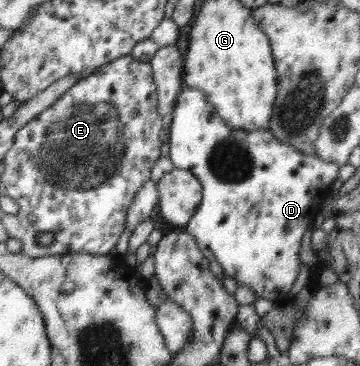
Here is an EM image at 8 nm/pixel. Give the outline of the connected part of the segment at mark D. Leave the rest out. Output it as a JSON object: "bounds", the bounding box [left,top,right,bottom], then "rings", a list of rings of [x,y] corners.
{"bounds":[168,88,338,303],"rings":[[[182,88],[173,108],[169,134],[168,157],[174,167],[192,172],[202,184],[200,206],[183,230],[193,236],[209,261],[218,262],[226,276],[232,276],[238,288],[250,288],[257,298],[277,303],[289,300],[288,293],[300,272],[298,252],[302,237],[332,196],[330,188],[338,178],[338,164],[324,163],[324,160],[303,154],[290,144],[282,144],[267,128],[230,128],[207,101],[206,93],[198,88]]]}

